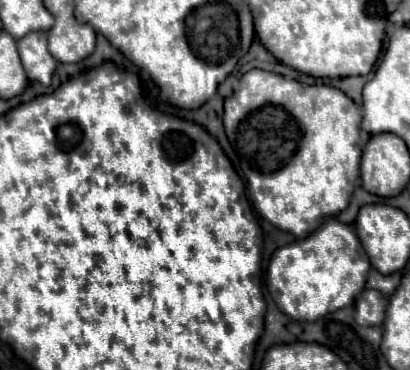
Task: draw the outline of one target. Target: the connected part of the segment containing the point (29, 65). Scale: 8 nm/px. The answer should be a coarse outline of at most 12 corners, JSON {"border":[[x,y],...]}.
{"border":[[47,34],[17,40],[27,78],[49,86],[57,60]]}

